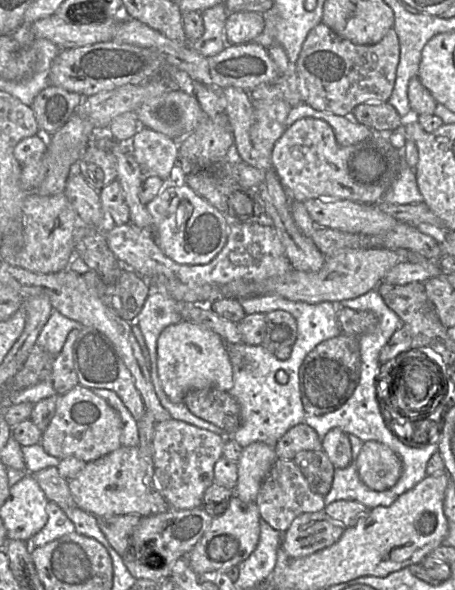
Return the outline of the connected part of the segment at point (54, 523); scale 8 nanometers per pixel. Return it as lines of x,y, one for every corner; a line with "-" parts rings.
48,501
46,513
46,524
29,541
32,547
45,545
64,535
75,532
73,522
66,516
58,504

